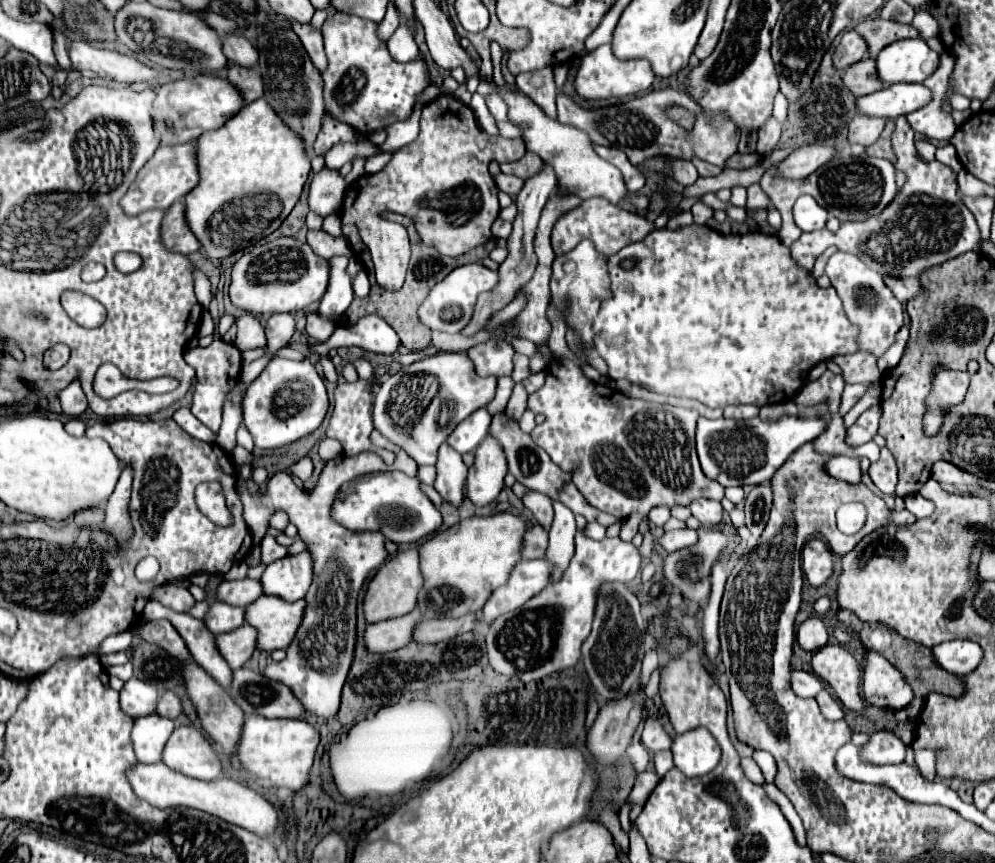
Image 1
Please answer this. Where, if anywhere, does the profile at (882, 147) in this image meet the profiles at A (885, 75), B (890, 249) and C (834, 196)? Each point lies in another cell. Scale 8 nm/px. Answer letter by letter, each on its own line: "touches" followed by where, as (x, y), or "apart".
A: apart
B: touches (891, 142)
C: touches (880, 157)

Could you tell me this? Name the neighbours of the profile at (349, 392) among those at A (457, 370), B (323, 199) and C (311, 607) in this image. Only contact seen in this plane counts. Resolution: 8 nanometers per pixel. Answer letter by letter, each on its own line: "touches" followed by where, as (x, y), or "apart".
A: touches (371, 413)
B: apart
C: touches (375, 454)

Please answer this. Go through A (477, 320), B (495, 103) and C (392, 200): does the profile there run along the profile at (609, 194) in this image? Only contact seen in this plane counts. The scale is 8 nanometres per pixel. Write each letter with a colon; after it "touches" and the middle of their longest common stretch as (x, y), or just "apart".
A: touches (553, 173)
B: touches (502, 99)
C: touches (523, 142)

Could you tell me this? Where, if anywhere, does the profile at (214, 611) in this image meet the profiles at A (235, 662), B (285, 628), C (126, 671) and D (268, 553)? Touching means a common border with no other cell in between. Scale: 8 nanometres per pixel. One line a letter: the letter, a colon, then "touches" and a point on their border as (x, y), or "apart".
A: touches (229, 631)
B: touches (244, 615)
C: apart
D: apart

